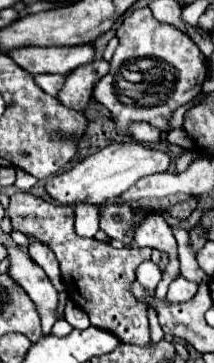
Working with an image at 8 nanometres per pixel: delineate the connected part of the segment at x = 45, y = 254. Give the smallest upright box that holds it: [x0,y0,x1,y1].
[28,237,66,291]

